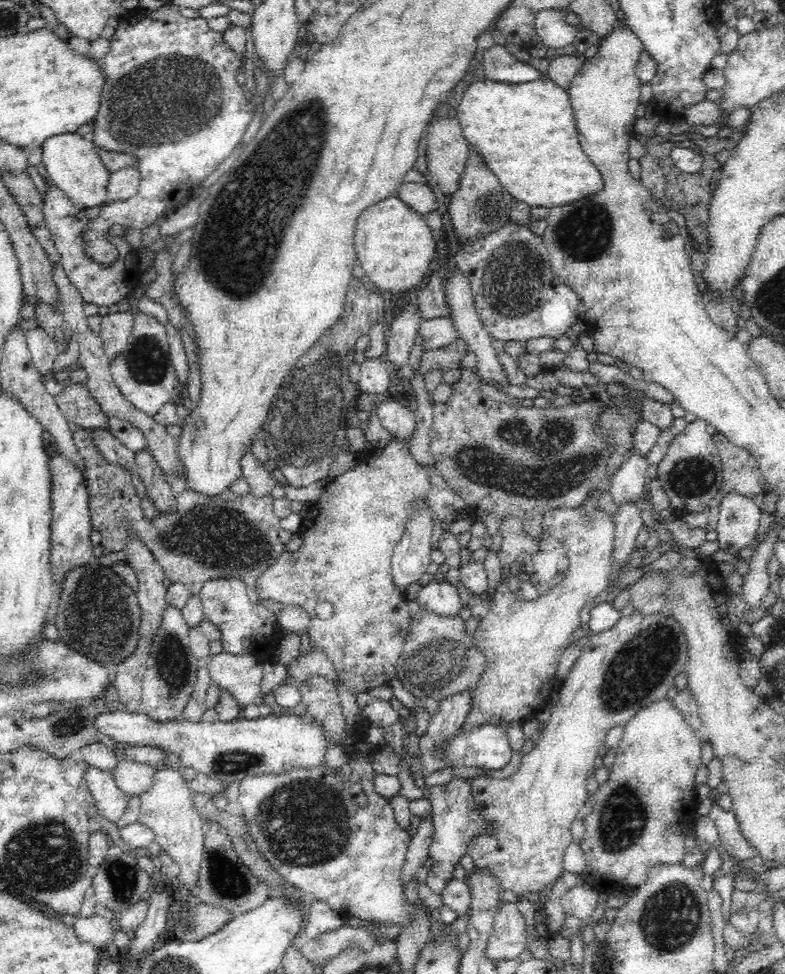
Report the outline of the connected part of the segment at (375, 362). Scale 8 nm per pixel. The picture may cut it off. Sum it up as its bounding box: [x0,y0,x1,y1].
[357,358,393,396]

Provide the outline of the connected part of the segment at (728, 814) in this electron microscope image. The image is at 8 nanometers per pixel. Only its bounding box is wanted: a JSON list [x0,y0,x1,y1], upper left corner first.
[709,802,755,859]

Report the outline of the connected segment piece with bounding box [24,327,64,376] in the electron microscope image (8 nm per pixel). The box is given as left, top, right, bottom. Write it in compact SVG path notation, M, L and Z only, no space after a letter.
M42 327L32 328L24 333L32 364L42 375L51 374L54 360L58 358L64 346L57 337L50 337Z

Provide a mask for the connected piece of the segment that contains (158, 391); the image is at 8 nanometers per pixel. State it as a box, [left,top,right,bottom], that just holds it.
[110,312,176,416]

